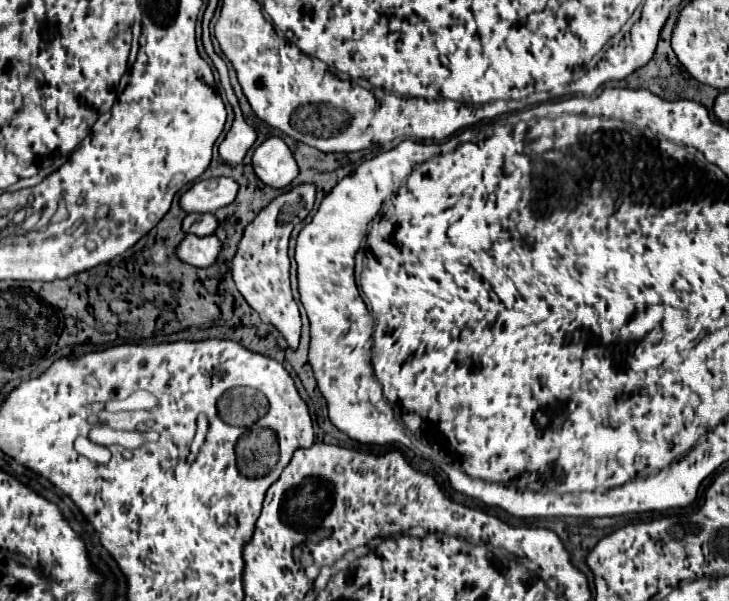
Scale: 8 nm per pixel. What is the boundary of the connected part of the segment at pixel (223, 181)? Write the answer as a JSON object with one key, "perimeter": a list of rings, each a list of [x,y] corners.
{"perimeter":[[[210,177],[194,183],[182,197],[180,207],[186,213],[212,213],[234,203],[240,185],[232,177]]]}

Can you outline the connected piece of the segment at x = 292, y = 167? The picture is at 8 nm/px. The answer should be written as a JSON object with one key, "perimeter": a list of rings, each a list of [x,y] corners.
{"perimeter":[[[270,137],[258,147],[254,151],[252,163],[256,175],[274,189],[290,187],[294,179],[300,175],[300,167],[292,151],[278,137]]]}

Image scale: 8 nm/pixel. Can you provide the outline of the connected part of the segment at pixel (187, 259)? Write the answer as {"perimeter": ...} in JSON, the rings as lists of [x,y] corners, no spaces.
{"perimeter":[[[186,235],[184,241],[180,243],[178,255],[188,265],[210,267],[218,261],[218,255],[222,253],[222,249],[224,249],[224,243],[216,235],[206,235],[206,237]]]}

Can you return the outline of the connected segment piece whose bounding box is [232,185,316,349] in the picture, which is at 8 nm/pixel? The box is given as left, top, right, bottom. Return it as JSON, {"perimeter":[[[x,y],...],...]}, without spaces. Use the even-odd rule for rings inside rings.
{"perimeter":[[[298,185],[298,187],[292,187],[288,193],[276,197],[244,229],[244,237],[232,261],[232,275],[238,291],[244,295],[248,305],[262,319],[270,321],[286,337],[292,349],[296,349],[300,341],[300,313],[298,313],[296,301],[292,299],[290,277],[288,277],[288,269],[290,269],[288,239],[290,239],[292,227],[302,219],[306,219],[306,215],[310,213],[314,205],[314,195],[316,195],[314,185]]]}

